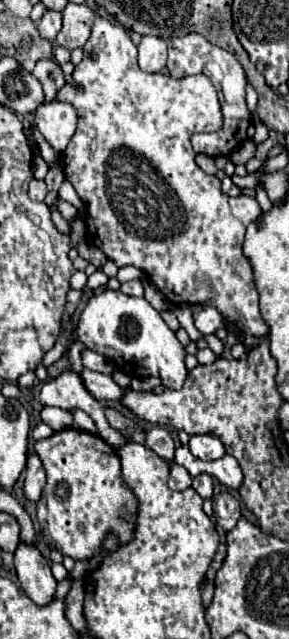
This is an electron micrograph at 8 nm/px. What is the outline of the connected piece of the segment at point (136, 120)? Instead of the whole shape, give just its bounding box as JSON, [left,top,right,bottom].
[55,17,269,351]

